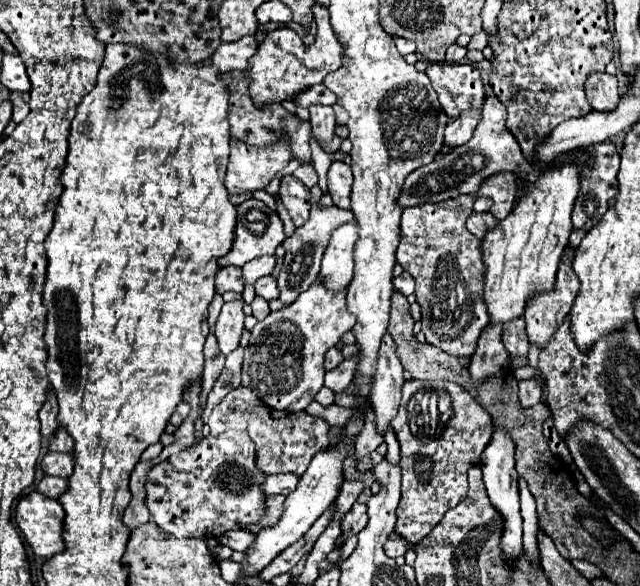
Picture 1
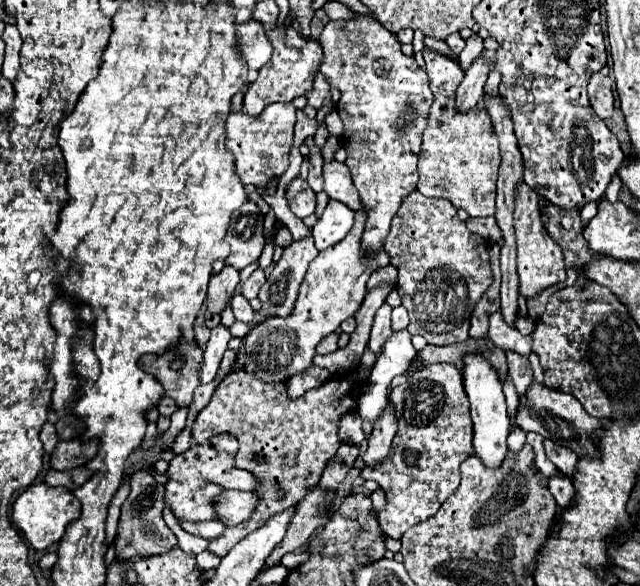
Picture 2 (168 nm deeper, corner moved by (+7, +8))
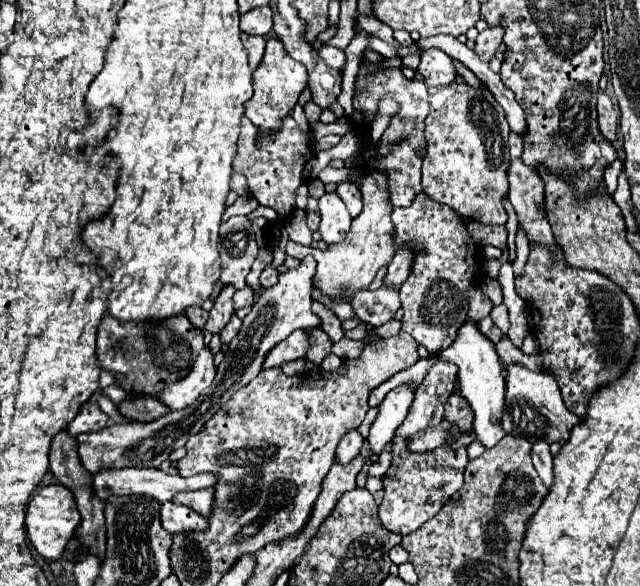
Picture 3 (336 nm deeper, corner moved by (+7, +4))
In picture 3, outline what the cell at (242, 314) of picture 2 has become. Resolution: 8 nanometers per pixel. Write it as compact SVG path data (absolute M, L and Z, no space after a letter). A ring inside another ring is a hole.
M233 315L231 321L225 325L225 329L219 333L221 343L229 343L229 341L239 333L239 327L241 327L241 319L239 319L237 315Z

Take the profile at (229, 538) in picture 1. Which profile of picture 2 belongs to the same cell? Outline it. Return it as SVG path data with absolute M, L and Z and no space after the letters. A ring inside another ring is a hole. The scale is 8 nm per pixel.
M205 521L205 523L181 523L181 527L193 535L205 537L205 539L217 539L225 531L225 525L221 521Z

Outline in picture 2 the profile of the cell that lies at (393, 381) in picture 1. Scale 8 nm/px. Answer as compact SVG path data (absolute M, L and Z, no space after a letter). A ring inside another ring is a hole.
M381 305L381 309L377 309L377 313L375 313L375 321L373 321L373 327L371 327L371 339L369 339L367 347L375 355L379 355L389 333L393 333L393 329L391 329L391 307Z

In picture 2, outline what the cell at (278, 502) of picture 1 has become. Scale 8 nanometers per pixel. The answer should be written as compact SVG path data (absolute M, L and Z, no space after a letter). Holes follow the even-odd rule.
M229 491L221 493L217 497L217 517L227 527L237 527L253 515L253 509L257 507L257 493L253 491Z

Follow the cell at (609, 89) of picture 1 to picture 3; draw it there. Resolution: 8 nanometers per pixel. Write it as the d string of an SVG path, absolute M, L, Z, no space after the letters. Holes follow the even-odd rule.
M601 91L599 101L597 101L597 111L599 111L599 131L601 135L613 143L615 141L615 131L617 131L617 111L613 109L611 99Z

